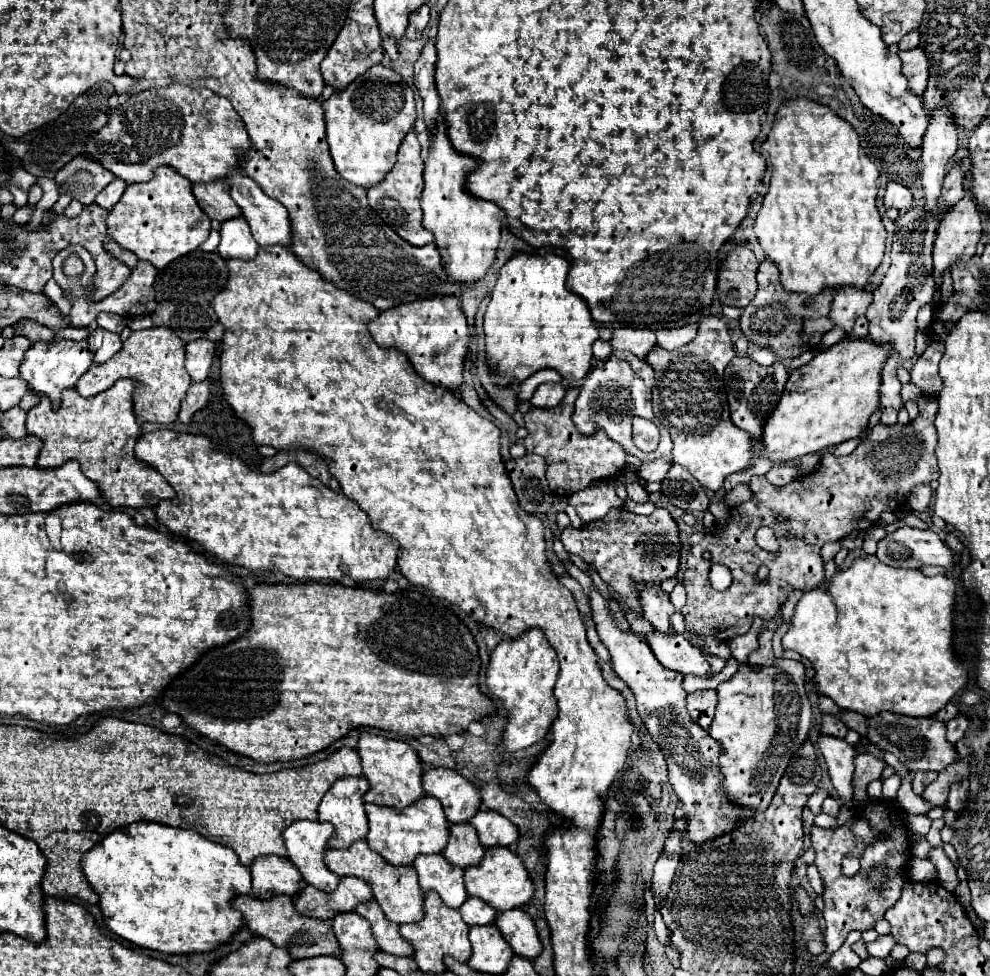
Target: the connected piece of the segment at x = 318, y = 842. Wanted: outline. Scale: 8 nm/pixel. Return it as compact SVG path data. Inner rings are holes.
M298 820L284 830L284 844L290 860L296 864L308 884L324 892L334 892L340 882L340 876L330 872L324 864L324 852L332 832L332 824L308 820Z

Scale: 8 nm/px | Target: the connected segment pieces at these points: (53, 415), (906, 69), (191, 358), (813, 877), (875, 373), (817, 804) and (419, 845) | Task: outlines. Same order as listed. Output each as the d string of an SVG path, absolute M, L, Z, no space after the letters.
M128 378L118 380L112 388L104 390L92 398L82 398L74 388L70 388L70 390L64 390L62 406L58 410L52 410L50 400L46 396L42 396L40 404L28 412L28 420L26 420L28 436L38 436L44 442L42 450L38 454L36 468L58 468L58 466L66 464L68 460L78 460L84 476L98 484L98 490L100 490L104 502L108 502L112 508L142 508L142 506L154 508L160 500L172 498L174 490L164 480L164 476L160 476L154 468L138 462L134 456L134 444L136 444L136 438L140 436L140 426L138 426L134 410L132 410L134 388L136 388L134 380L128 380Z
M914 48L908 52L900 52L900 58L902 58L902 74L908 78L910 88L922 96L926 92L926 84L930 78L928 70L930 64L926 54L920 48Z
M206 338L186 344L186 370L194 382L208 378L214 350L216 350L216 344Z
M811 864L807 868L807 876L809 878L810 884L814 892L818 896L822 896L824 892L823 882L821 880L820 874L814 864Z
M844 338L820 352L810 364L794 370L784 386L778 406L764 424L760 444L752 446L754 456L764 456L774 462L790 462L858 436L878 408L880 372L888 358L888 348L874 344L868 338Z
M818 788L816 792L810 796L807 801L807 806L814 815L822 811L822 803L828 796L828 792L821 788Z
M424 796L418 804L404 810L366 804L366 814L370 822L370 832L366 836L368 846L392 866L412 866L412 860L418 854L440 854L448 844L450 822L444 816L442 804L432 796Z

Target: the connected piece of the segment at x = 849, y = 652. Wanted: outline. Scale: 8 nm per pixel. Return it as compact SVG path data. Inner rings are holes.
M850 550L846 560L838 566L836 574L828 580L824 580L818 588L804 592L804 596L800 598L800 602L796 604L794 616L790 620L790 628L786 630L786 634L782 636L782 646L784 650L794 650L798 652L802 658L808 658L812 668L816 670L812 682L816 684L816 692L818 696L828 696L836 702L838 708L848 710L848 712L858 712L866 718L876 716L884 710L894 712L894 714L908 714L914 718L920 716L934 716L938 710L942 710L966 684L966 672L968 672L968 664L958 660L952 652L952 610L954 610L954 602L956 602L956 584L952 578L948 576L924 576L920 570L900 570L900 568L892 568L882 564L876 556L870 556L862 550Z

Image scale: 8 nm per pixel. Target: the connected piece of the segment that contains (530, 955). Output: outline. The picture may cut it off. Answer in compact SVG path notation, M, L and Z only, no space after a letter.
M516 908L498 912L494 924L500 928L506 942L512 946L514 954L524 956L528 960L534 960L536 956L542 954L542 942L538 938L534 920L524 910Z

